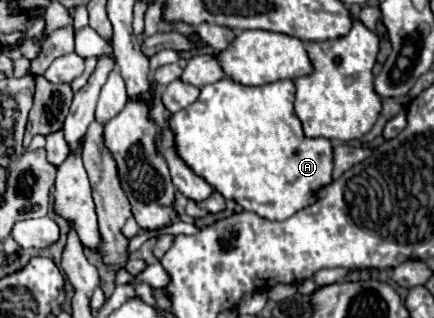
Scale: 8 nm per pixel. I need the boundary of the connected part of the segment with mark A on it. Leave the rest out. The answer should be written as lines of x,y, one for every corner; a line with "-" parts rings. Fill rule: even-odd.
226,77
226,79
220,79
218,83
202,87
198,99
192,105
188,105
186,109
180,109
168,117
168,127
170,127
170,131
174,131
176,153
198,177
202,177
204,181
208,181
208,185
212,185
218,193
222,193
224,199
234,199
246,211
252,211
252,213
256,213
264,219
270,219
270,221
284,221
284,219
292,217
296,211
316,203
318,191
322,187
326,187
328,183
332,183
332,177
330,177
332,175
332,143
328,139
310,139
304,135
304,131
300,127
300,119
296,119
296,113
294,113
294,91
296,91
296,87
290,79
274,81
274,83
268,83
262,87
248,87
248,85
234,83
232,79

